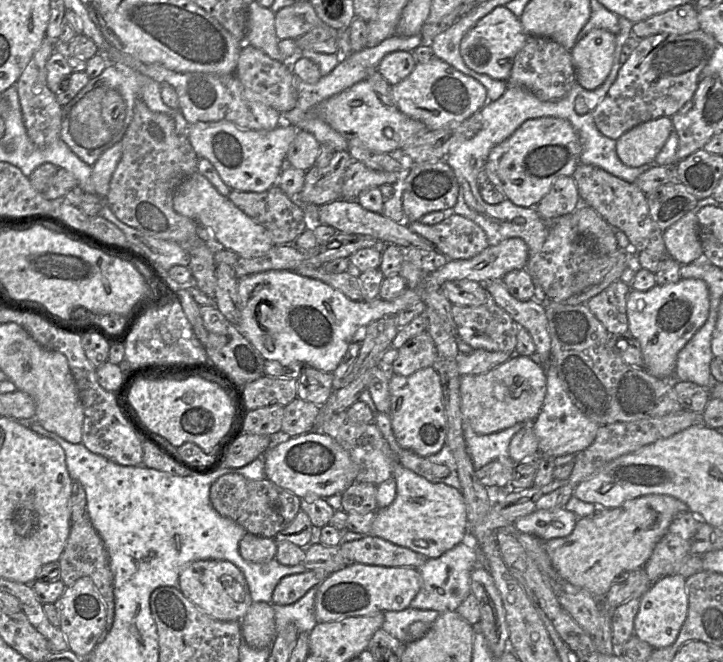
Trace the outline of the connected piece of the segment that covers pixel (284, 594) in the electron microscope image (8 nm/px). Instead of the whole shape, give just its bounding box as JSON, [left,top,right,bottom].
[272,569,329,605]

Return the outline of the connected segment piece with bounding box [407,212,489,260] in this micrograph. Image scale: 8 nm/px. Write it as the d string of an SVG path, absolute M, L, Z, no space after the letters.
M448 213L439 223L407 223L411 231L429 240L448 260L470 259L489 246L483 229L472 220Z

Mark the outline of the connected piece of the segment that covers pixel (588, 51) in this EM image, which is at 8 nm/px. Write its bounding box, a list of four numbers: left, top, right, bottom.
[570,28,616,89]

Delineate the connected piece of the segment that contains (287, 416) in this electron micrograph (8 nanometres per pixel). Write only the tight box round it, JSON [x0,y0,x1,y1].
[281,397,320,437]

